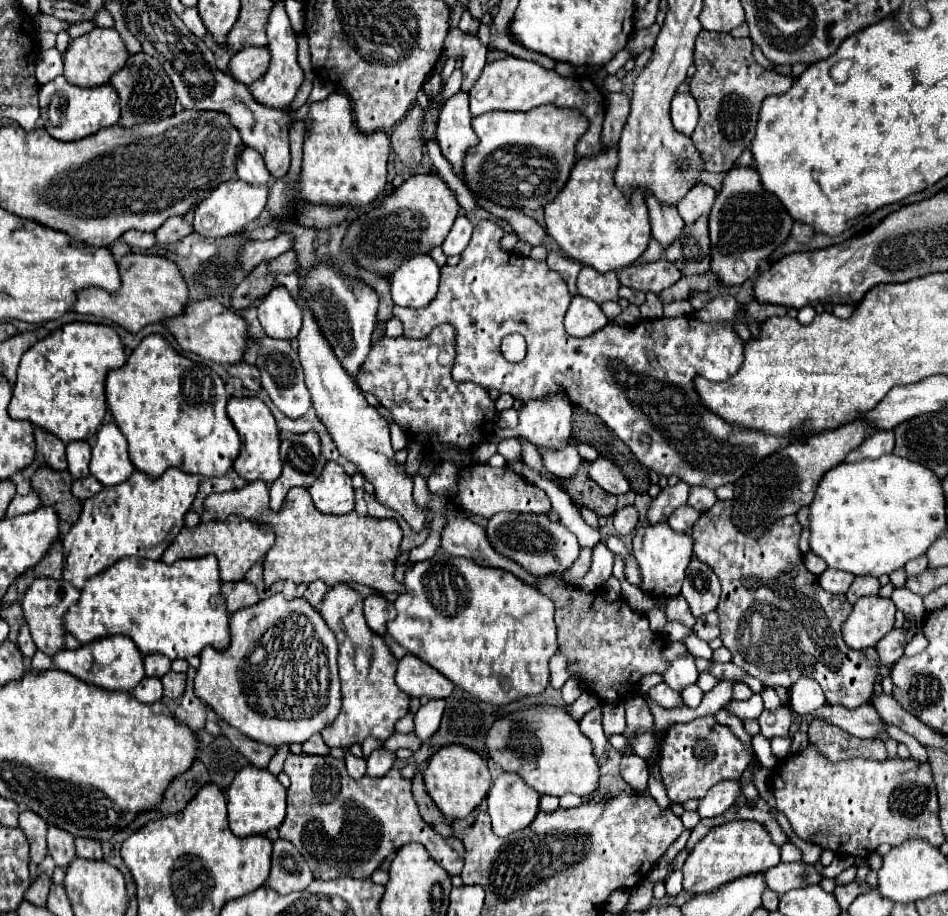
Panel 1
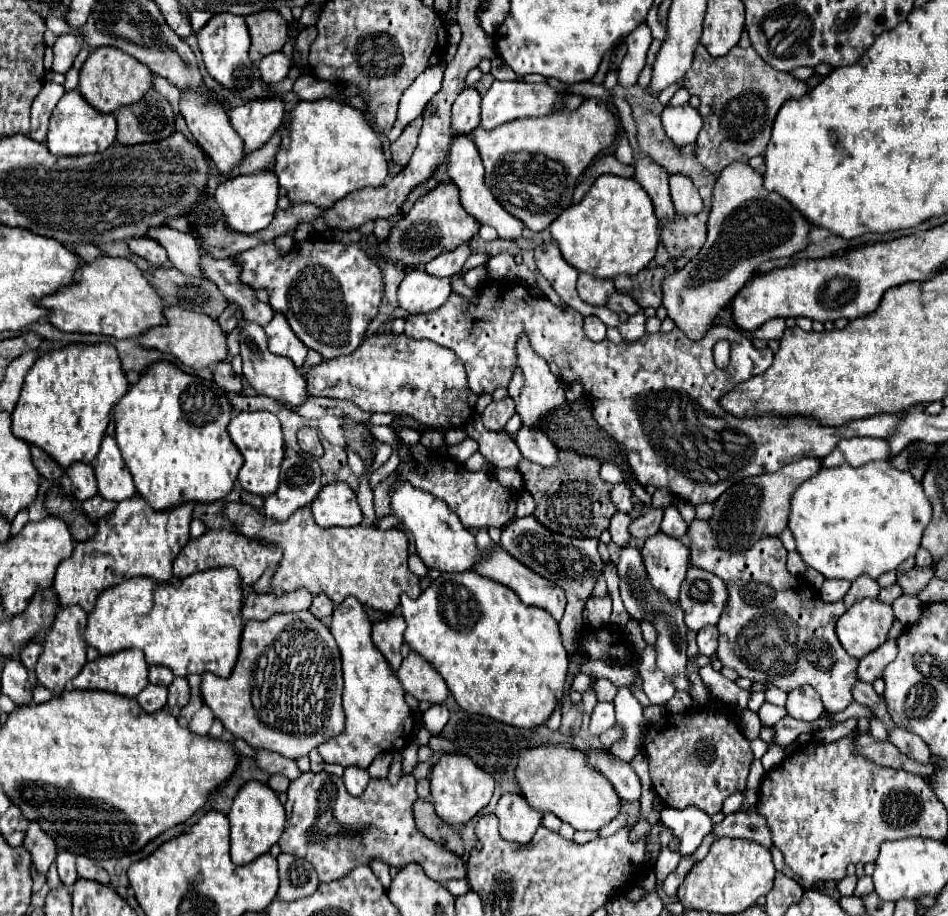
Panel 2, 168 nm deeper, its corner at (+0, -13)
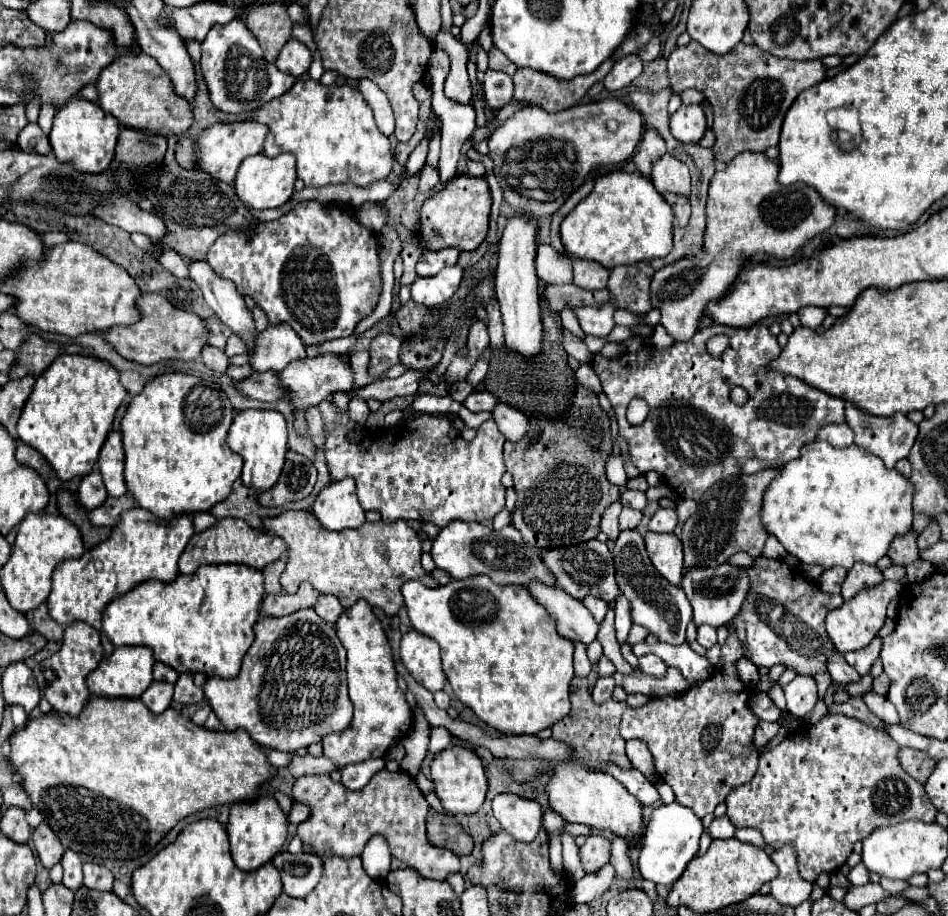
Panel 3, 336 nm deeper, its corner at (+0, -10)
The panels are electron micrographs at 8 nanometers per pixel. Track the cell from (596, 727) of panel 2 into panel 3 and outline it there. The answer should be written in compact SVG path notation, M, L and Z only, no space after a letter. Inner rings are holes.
M600 677L592 689L592 695L594 695L594 701L596 703L604 703L606 699L612 697L612 689L614 689L614 679L612 677Z

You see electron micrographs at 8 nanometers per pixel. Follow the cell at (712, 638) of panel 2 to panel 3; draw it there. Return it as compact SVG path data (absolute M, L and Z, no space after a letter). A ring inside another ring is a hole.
M704 625L704 627L698 627L698 637L696 641L702 645L702 647L712 647L716 643L716 629L712 625Z

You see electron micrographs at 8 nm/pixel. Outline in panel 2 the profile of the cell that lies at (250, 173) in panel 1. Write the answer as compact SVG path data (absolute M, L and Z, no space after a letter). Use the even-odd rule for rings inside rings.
M182 94L180 96L180 112L186 118L190 134L208 152L208 156L216 164L218 172L224 174L226 178L232 178L232 170L248 158L248 152L244 150L244 144L240 142L238 134L232 130L232 124L228 122L228 114L224 112L224 108L216 100L200 98L194 94Z

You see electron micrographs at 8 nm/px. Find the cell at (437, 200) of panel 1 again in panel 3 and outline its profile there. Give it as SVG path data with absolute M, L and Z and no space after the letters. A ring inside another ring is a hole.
M458 175L442 191L434 193L422 205L420 219L420 241L424 249L456 247L460 251L474 251L486 239L488 215L492 207L490 187L484 177Z

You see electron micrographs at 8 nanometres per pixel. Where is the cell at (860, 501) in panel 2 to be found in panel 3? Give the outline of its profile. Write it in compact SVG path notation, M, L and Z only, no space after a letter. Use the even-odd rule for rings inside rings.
M816 439L816 441L812 441L812 443L808 443L808 445L802 447L800 457L798 457L796 461L788 461L786 465L780 467L780 473L776 475L776 479L772 479L772 483L768 485L768 491L764 491L760 521L764 523L766 531L768 531L770 535L774 535L774 537L782 543L782 547L784 547L790 555L794 555L798 561L802 561L802 563L820 565L820 567L824 567L824 569L836 567L836 565L840 565L840 567L844 567L844 569L850 569L854 561L864 561L864 563L868 563L868 565L876 565L876 561L878 561L882 555L888 553L888 547L890 547L894 535L902 535L902 533L906 533L906 531L912 527L912 491L914 491L914 487L912 487L912 483L910 483L904 475L896 473L896 469L884 467L882 459L876 459L876 455L864 451L862 447L856 447L856 445L852 445L852 447L832 447L830 443L824 443L824 441L818 441L818 439Z

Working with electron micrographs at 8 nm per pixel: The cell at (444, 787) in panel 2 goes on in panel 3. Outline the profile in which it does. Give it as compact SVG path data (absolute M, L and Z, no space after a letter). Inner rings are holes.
M450 745L444 751L436 753L430 765L430 773L432 773L434 787L436 787L436 795L440 797L446 813L472 815L482 807L484 795L488 791L488 779L486 779L486 769L480 757L470 747Z

